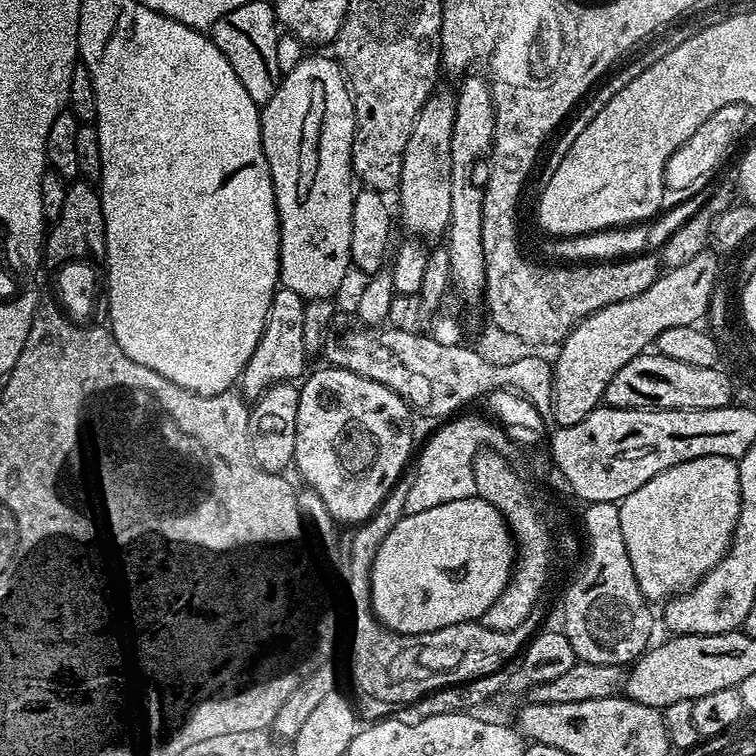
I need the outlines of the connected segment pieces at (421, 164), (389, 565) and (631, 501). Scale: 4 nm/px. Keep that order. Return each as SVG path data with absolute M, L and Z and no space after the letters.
M433 91L427 102L422 106L418 118L414 122L414 130L410 134L410 142L406 142L404 161L402 162L402 174L400 175L400 212L398 208L398 224L409 232L409 237L440 236L448 231L450 222L450 182L452 181L452 159L450 158L450 138L454 130L454 118L456 117L456 98L450 91Z
M477 495L466 497L464 500L448 501L445 504L431 506L421 512L411 512L404 514L400 521L393 527L385 540L377 548L376 555L372 557L371 568L371 606L377 620L393 633L407 638L412 635L422 635L424 632L438 631L448 624L462 623L464 621L475 621L483 617L488 611L490 604L486 599L480 600L476 604L476 575L484 576L488 584L495 582L499 576L507 577L510 572L510 529L502 512L496 509L490 502L480 500Z
M703 456L670 466L619 505L634 578L645 600L667 602L691 590L732 545L740 517L739 463L725 456Z

